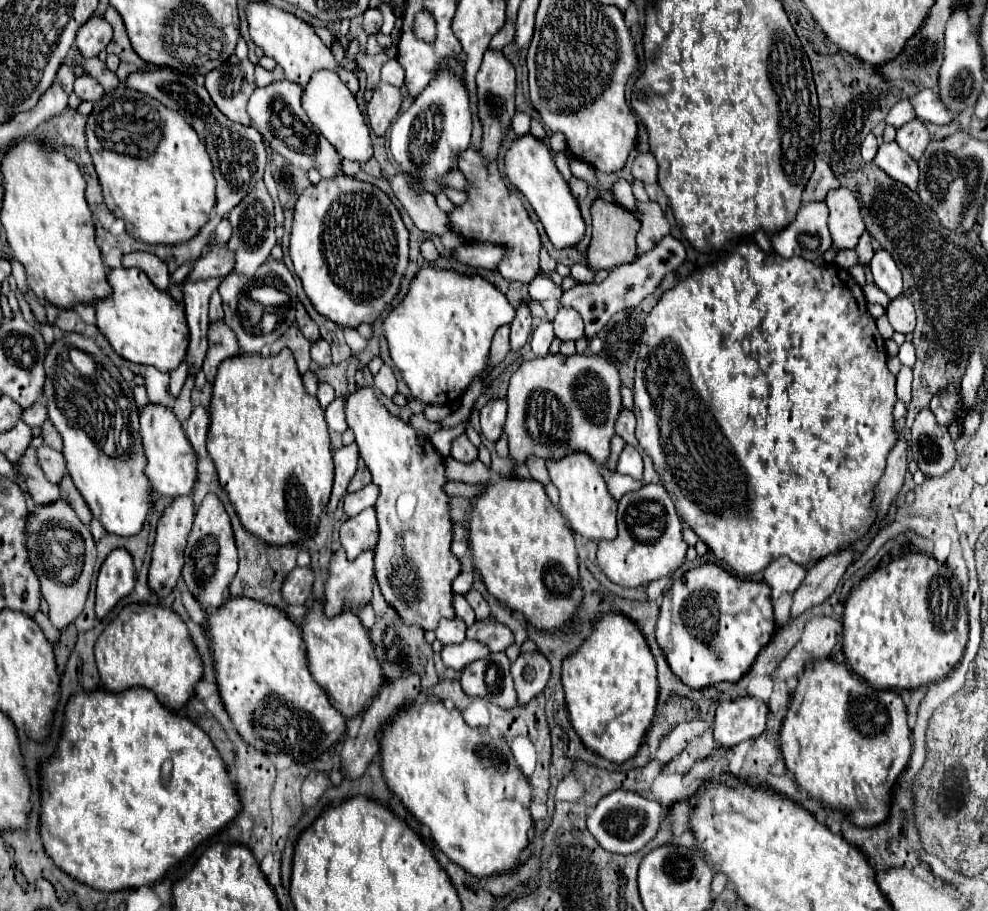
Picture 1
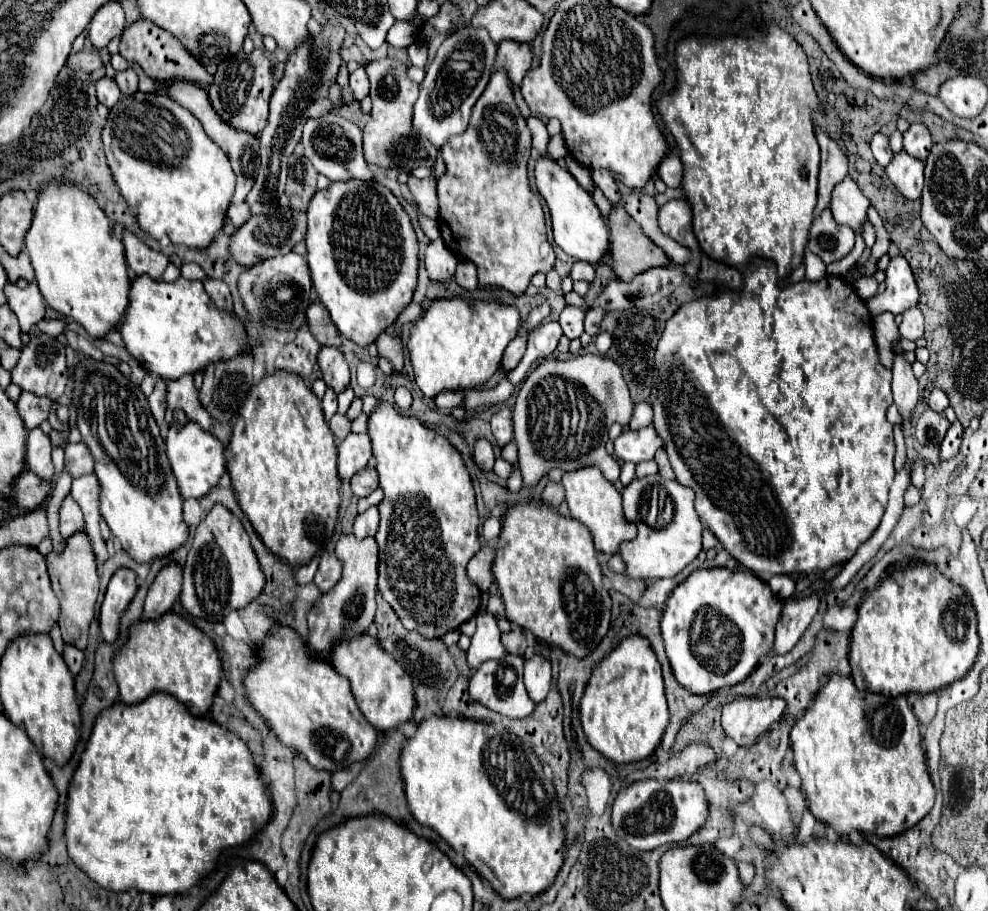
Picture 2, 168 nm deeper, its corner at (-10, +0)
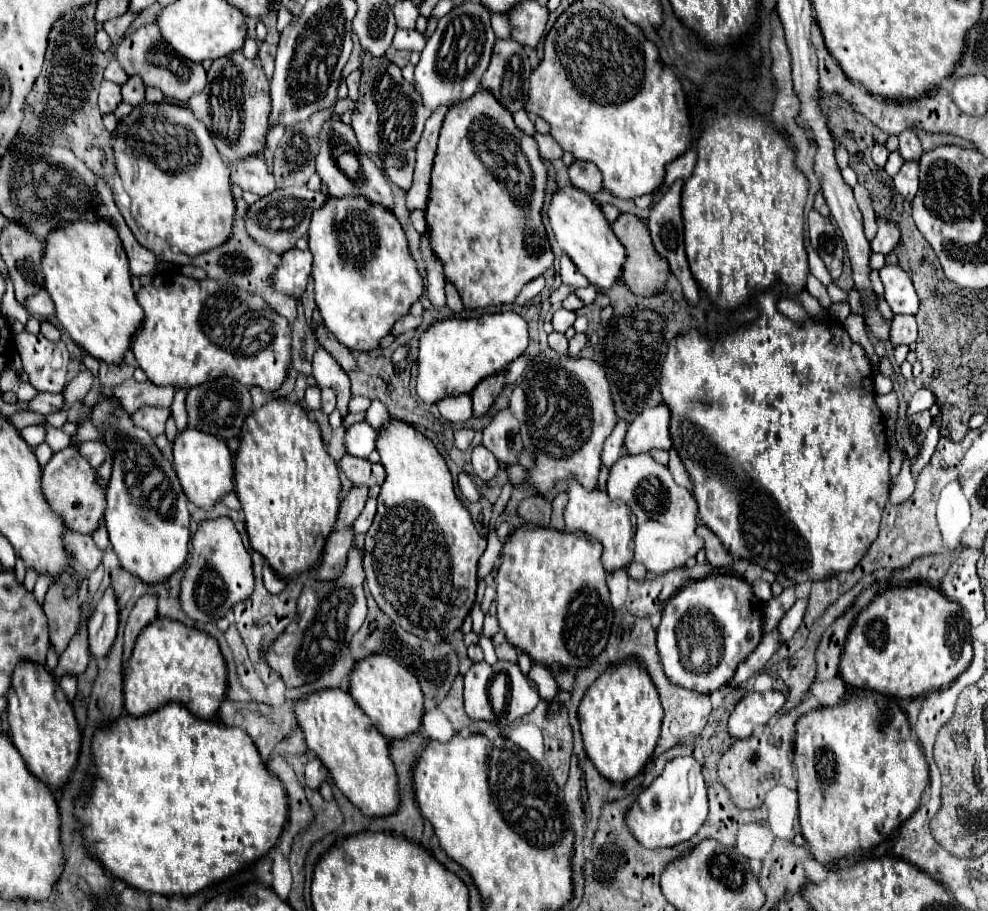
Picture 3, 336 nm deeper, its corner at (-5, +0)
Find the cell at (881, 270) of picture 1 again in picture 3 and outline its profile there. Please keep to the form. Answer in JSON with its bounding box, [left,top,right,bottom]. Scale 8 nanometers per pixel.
[880,265,918,315]

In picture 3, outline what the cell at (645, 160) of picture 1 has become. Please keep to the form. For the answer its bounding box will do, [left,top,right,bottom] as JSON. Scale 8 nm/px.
[664,147,696,185]

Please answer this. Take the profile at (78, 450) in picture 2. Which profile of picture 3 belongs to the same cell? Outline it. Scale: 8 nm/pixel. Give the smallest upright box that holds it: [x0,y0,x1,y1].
[78,441,106,469]

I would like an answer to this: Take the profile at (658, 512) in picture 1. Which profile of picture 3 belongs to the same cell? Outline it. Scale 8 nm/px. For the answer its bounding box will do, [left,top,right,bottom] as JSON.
[606,453,704,575]

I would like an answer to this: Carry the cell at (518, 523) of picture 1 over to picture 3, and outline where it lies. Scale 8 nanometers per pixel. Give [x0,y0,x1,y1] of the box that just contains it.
[496,525,614,667]

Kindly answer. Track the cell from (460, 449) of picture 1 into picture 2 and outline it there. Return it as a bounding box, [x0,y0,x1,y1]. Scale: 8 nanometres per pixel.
[475,439,495,473]

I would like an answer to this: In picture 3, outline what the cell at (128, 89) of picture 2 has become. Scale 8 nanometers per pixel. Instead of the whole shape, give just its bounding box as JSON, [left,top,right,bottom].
[122,77,144,105]

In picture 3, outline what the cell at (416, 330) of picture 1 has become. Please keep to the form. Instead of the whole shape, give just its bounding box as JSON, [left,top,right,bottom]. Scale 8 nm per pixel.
[418,313,528,403]

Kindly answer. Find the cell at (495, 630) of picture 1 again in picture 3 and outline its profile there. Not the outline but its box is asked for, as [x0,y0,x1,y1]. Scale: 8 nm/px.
[491,635,516,663]

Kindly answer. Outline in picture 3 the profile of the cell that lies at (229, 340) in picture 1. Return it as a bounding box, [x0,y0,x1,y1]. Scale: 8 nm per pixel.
[186,375,252,439]

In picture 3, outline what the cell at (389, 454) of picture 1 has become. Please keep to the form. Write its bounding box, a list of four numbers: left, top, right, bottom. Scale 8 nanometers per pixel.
[366,419,486,645]

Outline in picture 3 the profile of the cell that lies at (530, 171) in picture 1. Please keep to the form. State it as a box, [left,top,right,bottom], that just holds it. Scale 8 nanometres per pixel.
[548,185,626,289]

